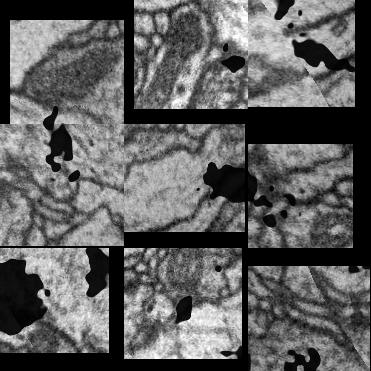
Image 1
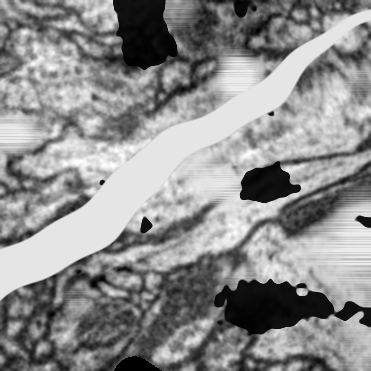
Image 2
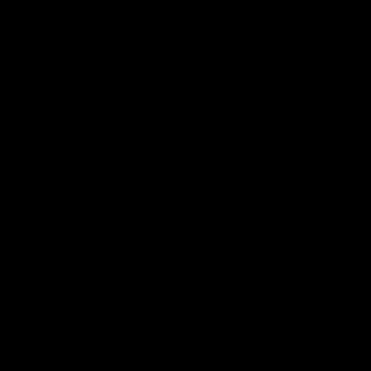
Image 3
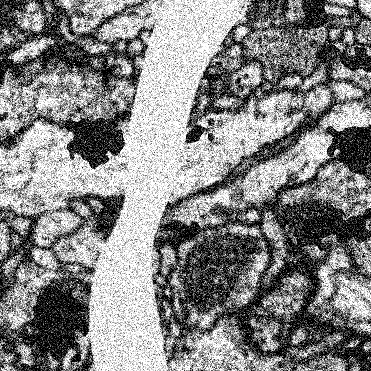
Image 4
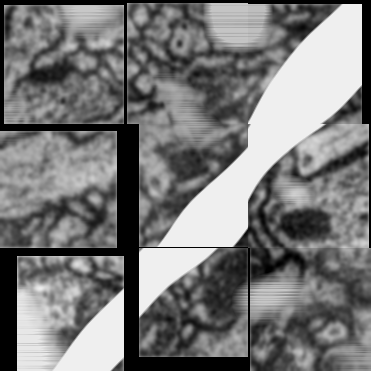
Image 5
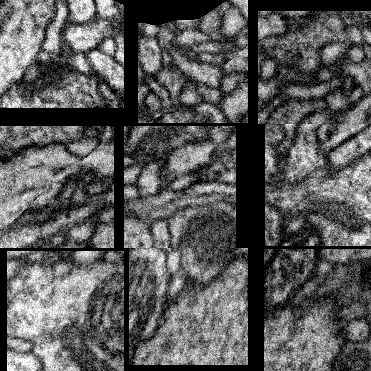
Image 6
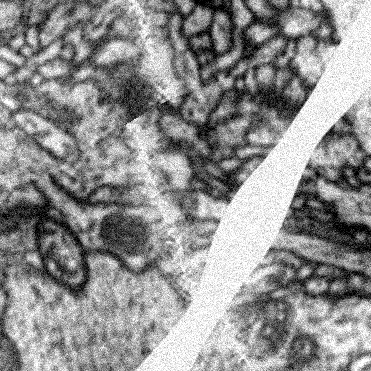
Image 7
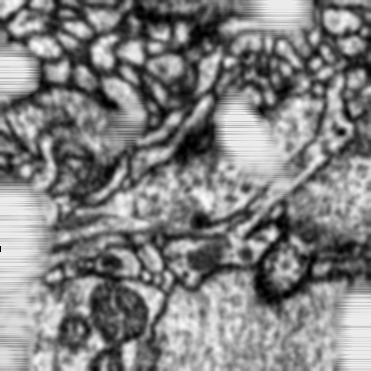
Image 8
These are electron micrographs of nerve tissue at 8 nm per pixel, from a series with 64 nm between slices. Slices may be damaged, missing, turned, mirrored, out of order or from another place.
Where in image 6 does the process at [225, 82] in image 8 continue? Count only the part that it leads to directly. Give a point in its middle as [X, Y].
[230, 82]

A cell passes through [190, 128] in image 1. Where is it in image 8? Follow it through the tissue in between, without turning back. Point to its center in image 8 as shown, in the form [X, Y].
[337, 21]

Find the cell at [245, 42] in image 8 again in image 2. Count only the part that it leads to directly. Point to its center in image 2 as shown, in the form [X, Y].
[179, 74]

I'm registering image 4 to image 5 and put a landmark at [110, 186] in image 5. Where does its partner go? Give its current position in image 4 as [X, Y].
[108, 183]

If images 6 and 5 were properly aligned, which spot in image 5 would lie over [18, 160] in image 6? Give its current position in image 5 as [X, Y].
[14, 150]

